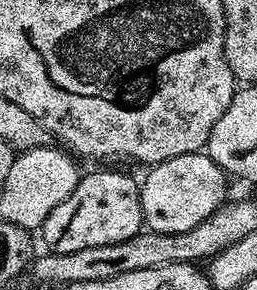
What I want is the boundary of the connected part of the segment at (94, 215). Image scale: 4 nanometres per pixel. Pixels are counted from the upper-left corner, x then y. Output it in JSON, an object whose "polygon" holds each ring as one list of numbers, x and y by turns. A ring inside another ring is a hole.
{"polygon":[[96,170,93,174,85,173,74,192,46,216,42,235,51,253,69,254,81,248,98,248,98,244,130,240,130,236,141,233,143,226,140,182,120,170]]}

